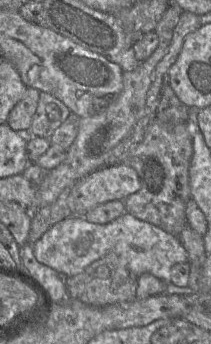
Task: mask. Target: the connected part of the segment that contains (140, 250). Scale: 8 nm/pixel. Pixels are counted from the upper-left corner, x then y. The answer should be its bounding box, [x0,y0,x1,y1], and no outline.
[33,212,188,283]

